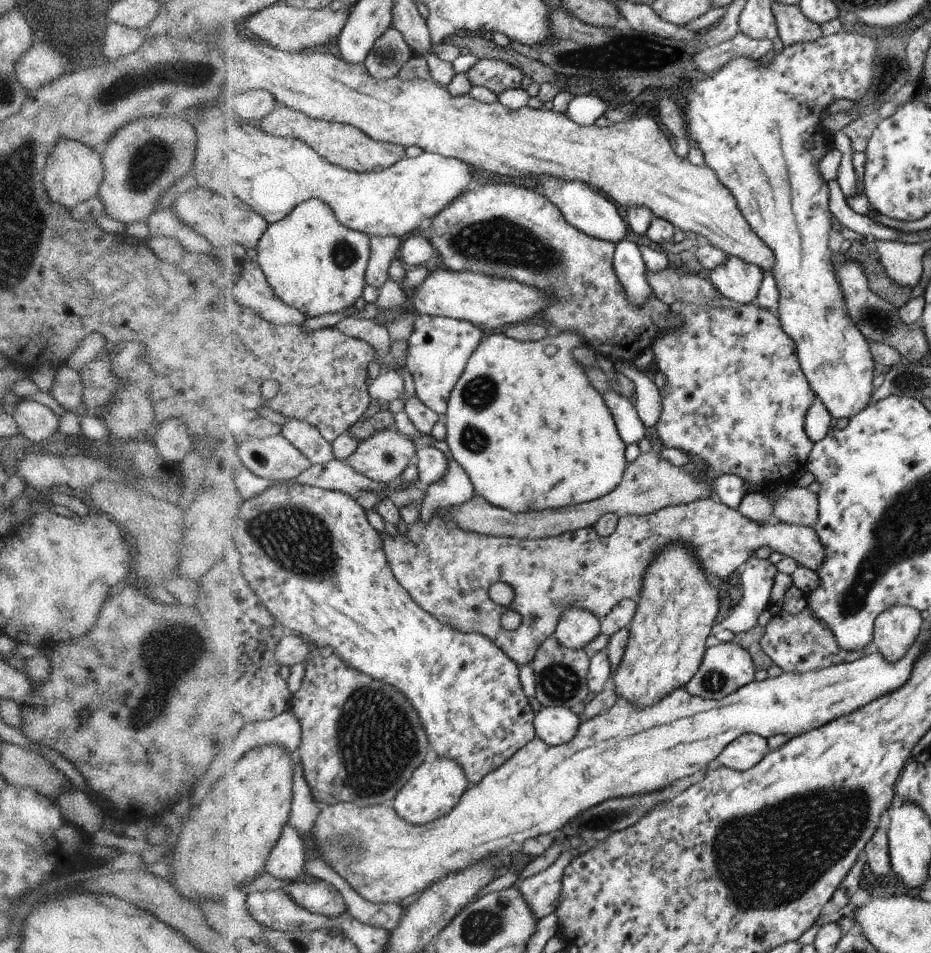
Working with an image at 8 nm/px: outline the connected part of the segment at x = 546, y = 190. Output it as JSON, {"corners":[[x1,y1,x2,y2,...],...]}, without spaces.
{"corners":[[538,176,538,178,532,178,532,180,536,182,538,192,554,203,570,224,575,225,588,236,618,244,618,242,624,241,624,238,630,232,624,218,620,218,617,206,600,192,588,188,584,182,578,182,578,180,574,180,574,182,562,180,560,182,558,178,552,178,552,176]]}

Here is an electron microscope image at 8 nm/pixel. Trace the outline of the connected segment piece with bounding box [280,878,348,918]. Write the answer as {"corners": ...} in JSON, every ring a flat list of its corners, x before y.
{"corners":[[313,878,311,882,288,885,280,890,288,892,298,906,311,910,320,917,338,918,348,913,344,896,336,886,330,886,324,879]]}

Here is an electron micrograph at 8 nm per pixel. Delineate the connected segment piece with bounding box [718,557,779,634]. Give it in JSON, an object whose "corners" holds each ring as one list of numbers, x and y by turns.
{"corners":[[752,557,740,568,742,598,733,606,728,618,718,625,718,629,730,630,734,634,748,632,758,625,758,616,766,610,774,586,774,577,779,572,769,558]]}

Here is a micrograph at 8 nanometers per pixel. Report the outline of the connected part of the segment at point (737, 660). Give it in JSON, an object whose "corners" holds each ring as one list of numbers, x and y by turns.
{"corners":[[734,640,728,642,717,642,708,648,707,655,704,656,703,663,700,664,696,676,683,686,692,696,700,696,704,699,726,698,736,690,754,682,755,667,752,657,746,649,742,648]]}

